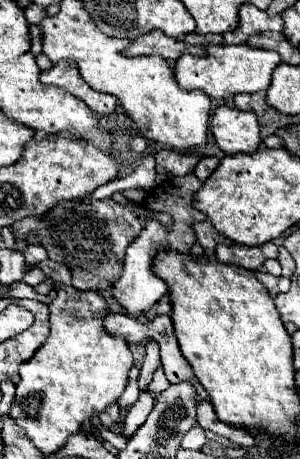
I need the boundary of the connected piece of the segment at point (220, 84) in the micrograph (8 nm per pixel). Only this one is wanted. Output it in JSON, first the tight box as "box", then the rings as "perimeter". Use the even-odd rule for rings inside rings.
{"box":[174,45,280,99],"perimeter":[[[210,45],[204,57],[182,55],[176,59],[174,77],[184,91],[202,91],[214,99],[228,99],[236,97],[238,93],[266,91],[270,87],[272,71],[278,63],[280,55],[276,51],[262,51],[250,45]]]}

